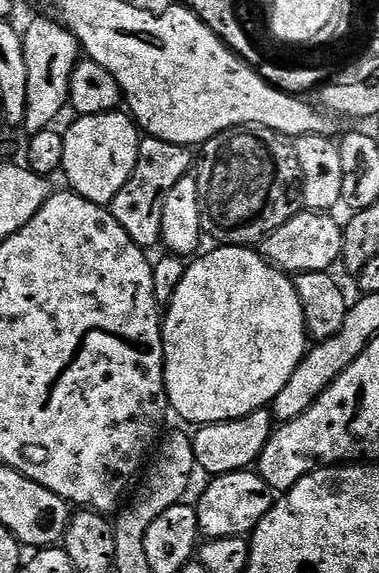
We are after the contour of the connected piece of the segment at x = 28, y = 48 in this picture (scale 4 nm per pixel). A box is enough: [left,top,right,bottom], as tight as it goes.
[22,18,81,133]

